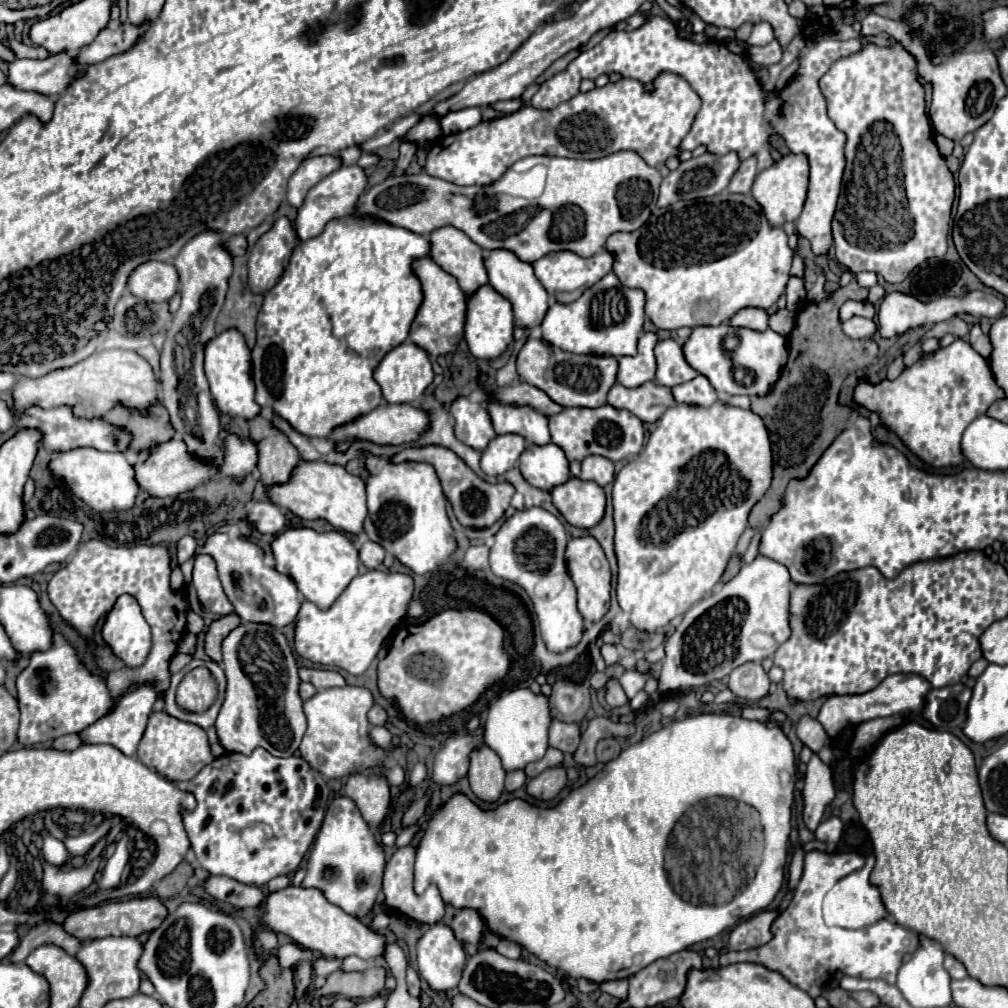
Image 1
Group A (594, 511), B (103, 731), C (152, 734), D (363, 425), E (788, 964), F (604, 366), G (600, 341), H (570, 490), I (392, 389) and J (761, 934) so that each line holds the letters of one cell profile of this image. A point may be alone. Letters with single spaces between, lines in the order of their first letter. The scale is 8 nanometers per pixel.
A H
B
C
D
E
F
G
I
J

